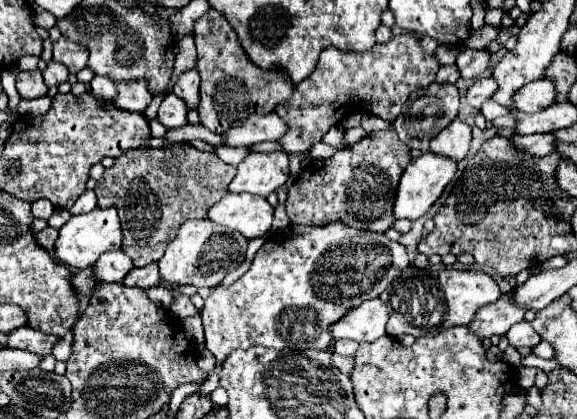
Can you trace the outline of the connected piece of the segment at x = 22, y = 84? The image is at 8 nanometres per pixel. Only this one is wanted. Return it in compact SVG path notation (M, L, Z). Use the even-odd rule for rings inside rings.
M31 70L31 72L19 72L17 74L17 92L21 98L33 100L39 96L47 94L47 86L43 82L41 70Z

